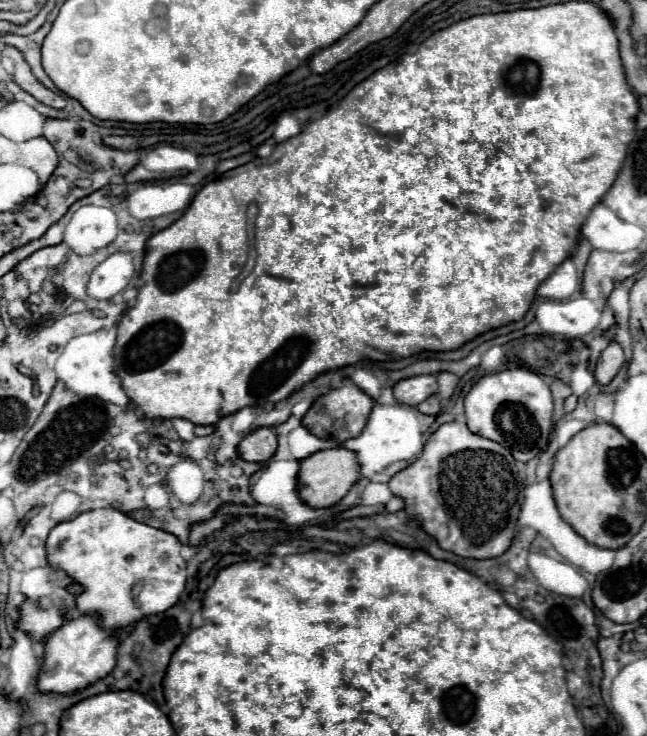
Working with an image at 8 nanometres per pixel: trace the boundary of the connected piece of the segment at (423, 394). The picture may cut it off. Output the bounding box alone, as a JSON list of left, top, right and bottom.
[394,374,438,406]

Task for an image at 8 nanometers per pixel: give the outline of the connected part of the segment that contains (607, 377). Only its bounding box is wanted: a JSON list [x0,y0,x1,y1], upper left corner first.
[594,342,624,384]

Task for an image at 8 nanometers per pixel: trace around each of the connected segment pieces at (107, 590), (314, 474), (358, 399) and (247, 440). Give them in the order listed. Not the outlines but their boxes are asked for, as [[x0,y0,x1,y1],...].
[[46,508,186,628],[298,448,360,508],[302,380,374,442],[238,426,276,462]]

